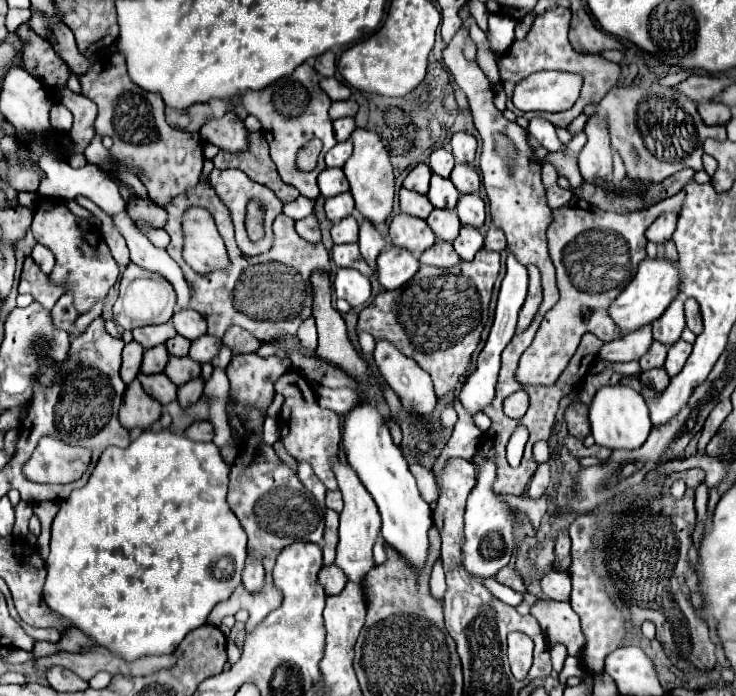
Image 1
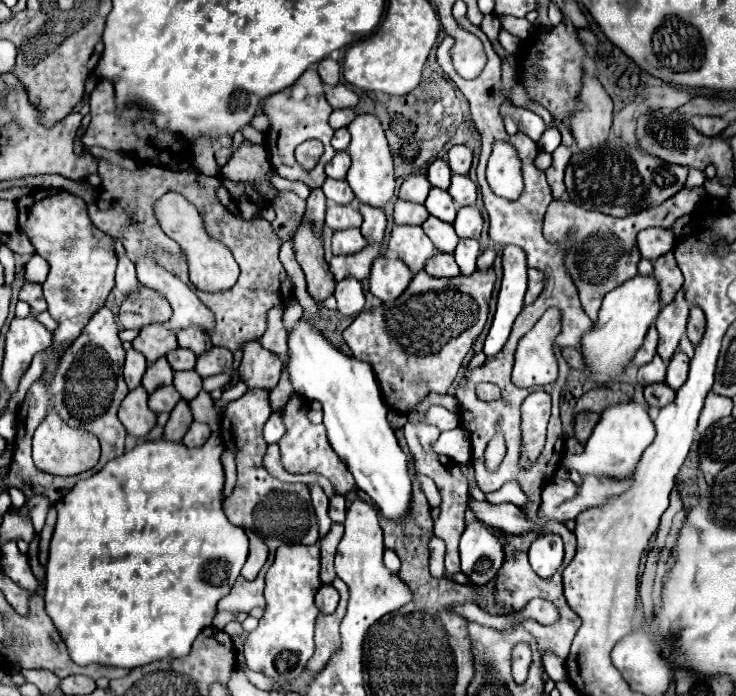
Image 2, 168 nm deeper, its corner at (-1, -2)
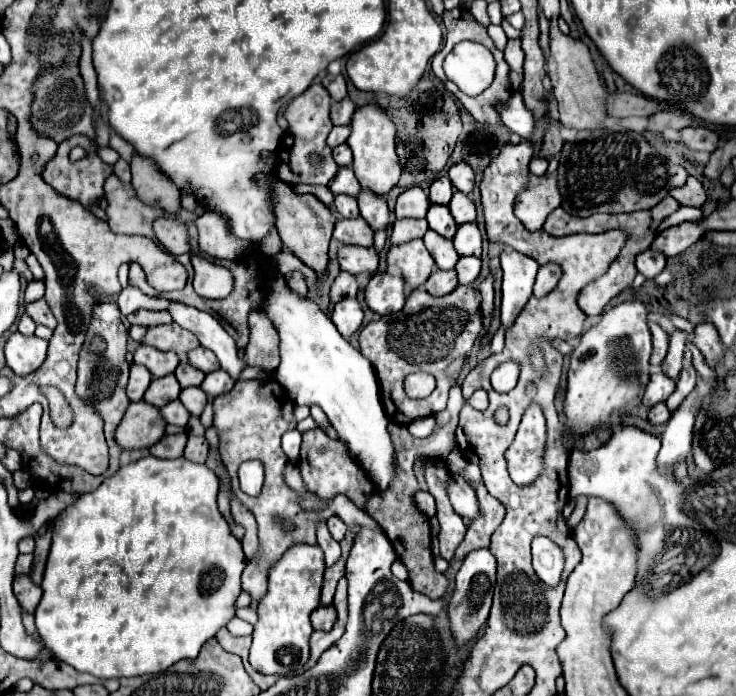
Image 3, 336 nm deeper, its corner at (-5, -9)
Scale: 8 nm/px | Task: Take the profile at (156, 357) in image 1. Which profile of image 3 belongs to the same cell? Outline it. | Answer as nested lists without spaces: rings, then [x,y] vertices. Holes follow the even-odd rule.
[[[168,374],[168,376],[164,376],[164,378],[152,378],[152,384],[150,384],[150,388],[146,390],[144,400],[150,402],[152,406],[160,408],[160,406],[164,406],[164,404],[176,400],[178,394],[180,394],[180,390],[182,390],[182,388],[180,388],[180,384],[176,382],[176,376],[174,376],[174,374]]]

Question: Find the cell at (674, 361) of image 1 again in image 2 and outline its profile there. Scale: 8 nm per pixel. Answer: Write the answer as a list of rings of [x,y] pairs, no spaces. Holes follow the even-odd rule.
[[[676,351],[672,361],[668,363],[668,375],[666,375],[666,385],[674,391],[678,391],[686,379],[688,379],[688,365],[690,365],[690,359],[686,353],[682,351]]]

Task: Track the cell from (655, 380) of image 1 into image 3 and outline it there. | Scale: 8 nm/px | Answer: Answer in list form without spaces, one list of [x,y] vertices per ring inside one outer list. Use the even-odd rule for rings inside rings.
[[[660,402],[658,406],[652,406],[652,408],[650,408],[650,414],[648,414],[648,420],[650,420],[650,422],[664,424],[668,418],[670,418],[670,410],[666,408],[664,402]]]

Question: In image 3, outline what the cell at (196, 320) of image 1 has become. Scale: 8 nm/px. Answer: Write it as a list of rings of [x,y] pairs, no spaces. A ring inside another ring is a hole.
[[[198,346],[198,348],[190,350],[190,352],[188,352],[188,362],[190,362],[192,366],[200,368],[202,372],[212,372],[212,370],[220,368],[220,362],[216,360],[214,352],[208,350],[208,348],[204,348],[204,346]]]

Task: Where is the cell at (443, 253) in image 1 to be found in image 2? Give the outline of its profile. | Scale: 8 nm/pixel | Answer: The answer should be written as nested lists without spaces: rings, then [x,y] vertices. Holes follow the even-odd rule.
[[[434,253],[432,259],[428,259],[424,271],[428,275],[434,275],[434,277],[456,277],[456,275],[460,275],[460,269],[456,267],[456,261],[450,253],[448,255]]]

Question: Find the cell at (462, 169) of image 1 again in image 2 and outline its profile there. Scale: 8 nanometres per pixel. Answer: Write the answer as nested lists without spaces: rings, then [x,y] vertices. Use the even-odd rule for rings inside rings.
[[[452,175],[452,185],[448,187],[450,197],[454,199],[456,207],[466,207],[466,205],[474,205],[476,197],[478,197],[478,187],[476,183],[470,181],[468,175]]]

